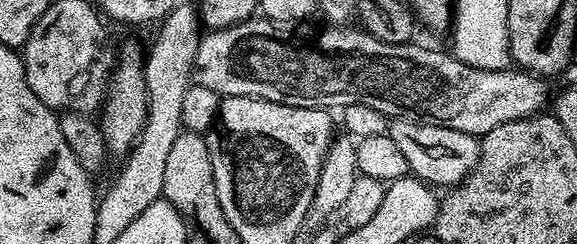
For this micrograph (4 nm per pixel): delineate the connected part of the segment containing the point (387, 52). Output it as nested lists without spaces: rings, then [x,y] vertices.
[[[254,17],[202,34],[193,66],[195,82],[222,97],[255,97],[296,107],[343,109],[352,103],[371,105],[371,109],[379,109],[379,113],[389,116],[390,120],[410,119],[478,137],[491,133],[495,125],[530,119],[544,112],[551,99],[551,91],[549,95],[549,87],[545,84],[548,82],[527,71],[475,69],[451,53],[445,52],[444,55],[441,51],[420,47],[417,41],[391,45],[371,37],[364,29],[353,28],[353,25],[309,25],[305,21],[280,23],[274,19]]]

